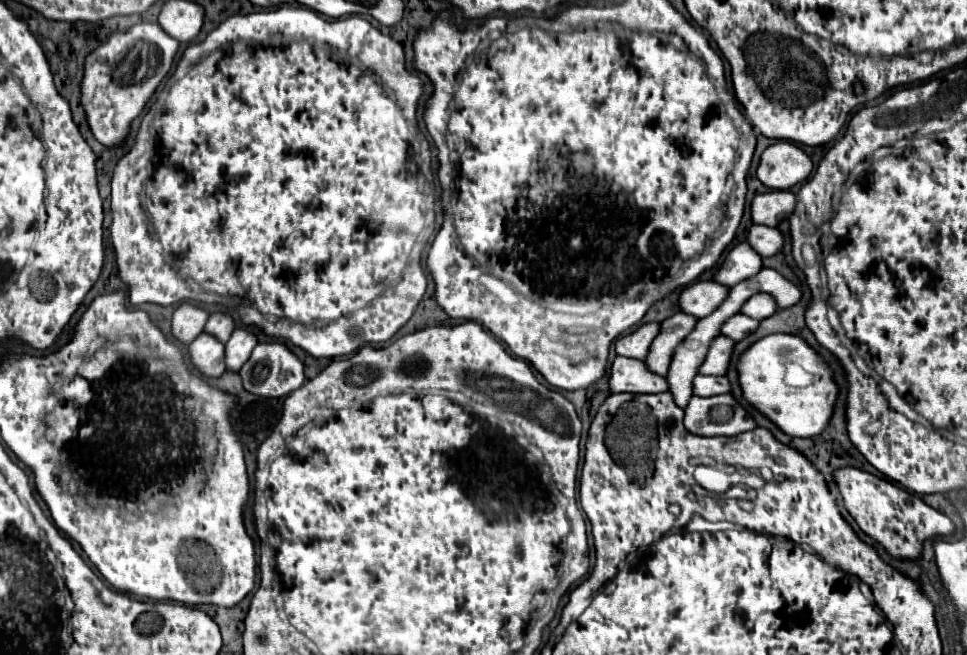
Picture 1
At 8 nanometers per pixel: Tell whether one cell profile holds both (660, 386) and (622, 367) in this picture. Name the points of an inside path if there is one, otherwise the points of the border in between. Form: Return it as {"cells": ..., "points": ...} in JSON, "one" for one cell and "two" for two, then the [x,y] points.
{"cells":"one","points":[[656,389]]}

